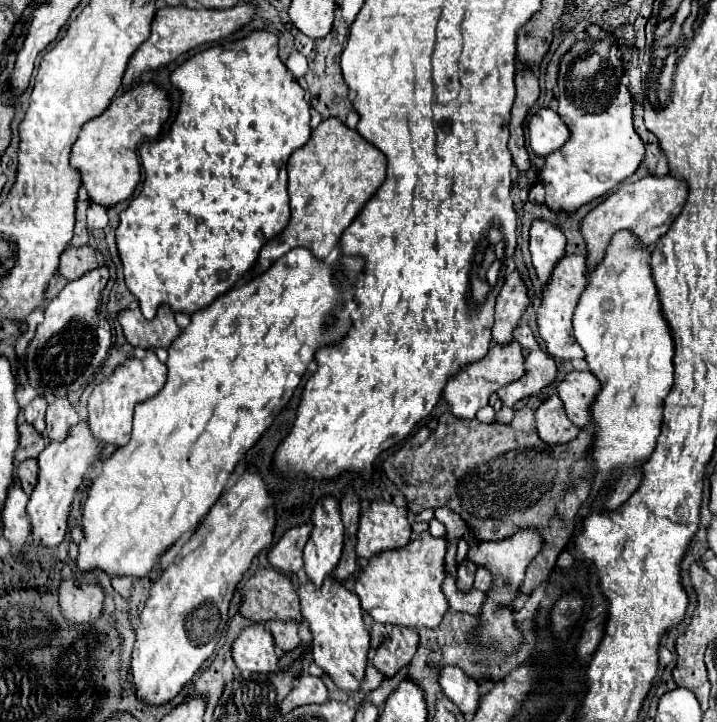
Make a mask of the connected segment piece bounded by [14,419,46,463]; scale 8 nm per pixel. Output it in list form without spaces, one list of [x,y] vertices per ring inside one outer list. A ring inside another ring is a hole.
[[[22,421],[18,423],[18,449],[16,449],[16,463],[22,463],[24,459],[30,459],[30,457],[38,457],[42,453],[42,449],[46,447],[44,443],[44,437],[40,433],[36,433],[34,427],[30,427],[30,423]]]

